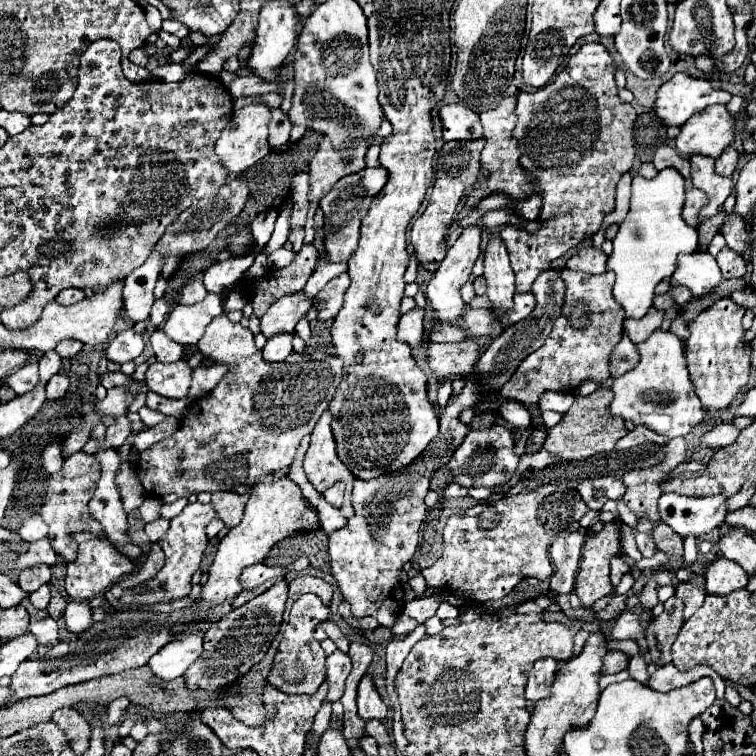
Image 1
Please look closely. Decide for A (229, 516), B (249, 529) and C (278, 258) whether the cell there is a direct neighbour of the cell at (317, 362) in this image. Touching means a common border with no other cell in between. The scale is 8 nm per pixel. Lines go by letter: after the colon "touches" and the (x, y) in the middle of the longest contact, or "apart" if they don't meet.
A: touches (231, 491)
B: touches (258, 479)
C: apart

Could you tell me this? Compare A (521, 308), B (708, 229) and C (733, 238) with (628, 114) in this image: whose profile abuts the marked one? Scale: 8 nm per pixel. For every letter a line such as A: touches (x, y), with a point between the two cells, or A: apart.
A: touches (522, 292)
B: apart
C: apart

